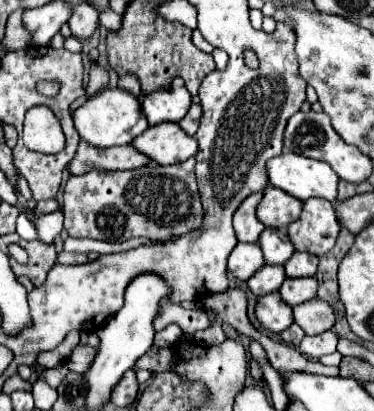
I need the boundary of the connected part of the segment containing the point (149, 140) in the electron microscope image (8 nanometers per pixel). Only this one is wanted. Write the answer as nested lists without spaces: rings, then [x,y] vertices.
[[[160,123],[148,127],[132,141],[132,145],[158,165],[182,163],[194,157],[198,151],[196,139],[186,135],[178,123]]]

